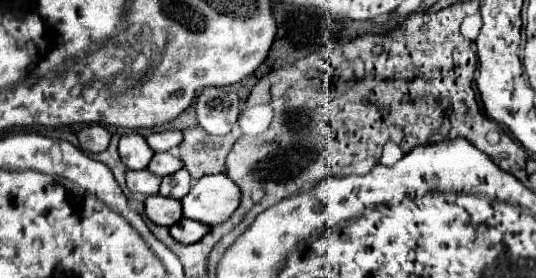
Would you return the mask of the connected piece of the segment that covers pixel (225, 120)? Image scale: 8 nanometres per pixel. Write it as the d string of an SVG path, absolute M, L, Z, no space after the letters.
M206 88L196 100L198 124L208 134L228 134L240 114L240 100L228 88Z

